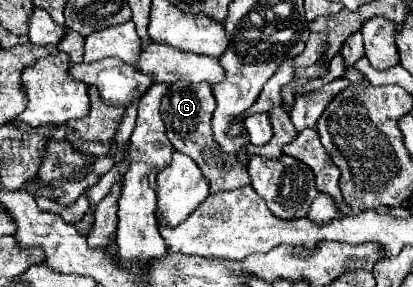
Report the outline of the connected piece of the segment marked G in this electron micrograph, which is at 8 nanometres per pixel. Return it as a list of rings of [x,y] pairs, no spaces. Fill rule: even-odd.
[[[177,81],[169,87],[169,91],[165,93],[163,101],[161,101],[161,117],[163,123],[167,127],[167,137],[171,141],[171,145],[179,151],[189,155],[199,169],[203,171],[203,177],[209,183],[209,191],[211,193],[219,193],[219,191],[231,191],[243,185],[249,185],[249,173],[243,171],[245,167],[235,161],[229,155],[221,155],[219,145],[213,141],[211,137],[211,115],[215,111],[215,97],[211,93],[211,85],[209,83],[183,83]]]

